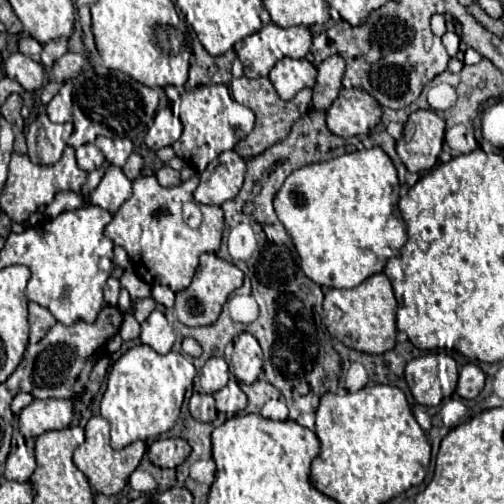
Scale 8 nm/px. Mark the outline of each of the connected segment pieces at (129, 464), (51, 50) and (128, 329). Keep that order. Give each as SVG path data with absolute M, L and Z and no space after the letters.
M100 415L92 416L92 419L88 421L85 430L85 441L74 451L74 463L76 467L88 477L92 489L96 493L102 493L102 495L116 495L122 491L122 487L128 483L128 477L130 473L138 467L144 451L146 451L146 445L142 441L134 441L132 445L116 451L110 447L110 433L108 433L110 425L106 419L102 419Z
M66 39L46 43L44 49L42 49L42 65L44 65L46 69L52 67L54 61L56 61L58 57L62 57L66 51L68 51L68 41L66 41Z
M126 313L124 315L124 321L122 321L122 325L120 325L120 337L124 339L124 341L130 341L130 339L136 339L138 335L140 335L140 323L134 319L134 315L130 315L130 313Z

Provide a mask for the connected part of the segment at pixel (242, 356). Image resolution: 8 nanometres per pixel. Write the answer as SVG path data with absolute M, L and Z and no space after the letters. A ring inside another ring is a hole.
M242 333L234 339L232 373L240 383L254 383L262 373L262 349L254 335Z

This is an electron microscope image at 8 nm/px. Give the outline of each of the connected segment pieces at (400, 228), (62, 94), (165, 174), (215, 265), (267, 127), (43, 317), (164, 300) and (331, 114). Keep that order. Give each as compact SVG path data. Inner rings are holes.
M372 147L296 169L276 193L274 209L298 251L302 271L322 287L348 289L358 287L368 275L380 273L386 261L398 257L400 249L406 245L408 235L398 209L398 191L398 175L390 157L380 147Z
M66 81L62 89L54 95L54 99L46 107L46 113L52 123L72 121L72 83L70 81Z
M162 167L156 171L156 179L162 187L176 187L180 185L180 171L174 171L172 167Z
M204 253L200 257L200 265L196 269L196 275L190 287L176 293L176 305L174 305L176 319L186 327L204 327L204 325L216 323L222 313L222 305L226 303L228 295L242 285L242 279L244 279L244 273L238 267L220 259L214 253Z
M240 77L240 79L232 79L230 83L230 91L232 91L232 97L246 105L248 109L254 111L256 115L256 125L252 129L252 133L242 139L236 147L236 153L242 155L242 157L254 157L254 155L260 155L264 153L266 149L270 149L272 145L280 143L292 129L292 125L310 109L310 101L312 101L312 89L302 89L294 99L290 101L282 101L274 89L274 85L270 83L268 77L260 77L260 79L250 79L250 77Z
M28 303L28 311L30 311L30 315L28 315L30 343L38 343L48 333L48 329L56 325L56 319L46 307L42 307L38 303Z
M154 285L152 287L152 299L160 305L164 305L166 309L172 309L174 305L174 291L168 289L168 287L162 287L162 285Z
M342 89L338 99L326 111L326 125L334 135L354 137L368 133L380 123L382 107L362 89Z

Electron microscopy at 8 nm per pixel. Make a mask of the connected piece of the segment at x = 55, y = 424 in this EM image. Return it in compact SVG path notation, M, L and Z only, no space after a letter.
M34 399L20 413L20 433L38 437L52 429L64 429L74 417L74 399Z

